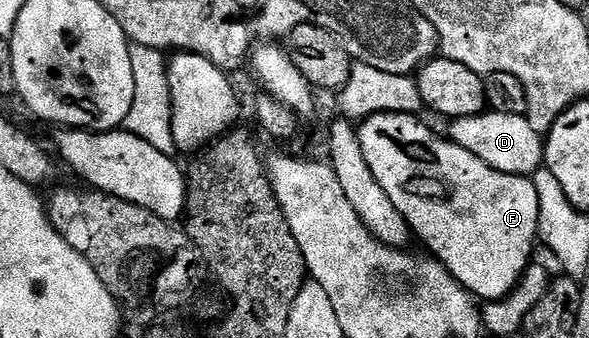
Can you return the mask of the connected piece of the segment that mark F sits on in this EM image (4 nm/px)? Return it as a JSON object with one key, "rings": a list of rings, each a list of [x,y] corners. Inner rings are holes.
{"rings":[[[382,112],[376,113],[362,120],[357,125],[358,138],[360,146],[364,150],[364,159],[368,162],[368,170],[372,170],[372,174],[376,174],[376,182],[380,182],[380,186],[384,190],[384,194],[388,194],[388,198],[392,198],[392,206],[396,206],[396,210],[400,210],[400,214],[406,219],[411,233],[415,237],[418,236],[431,248],[433,259],[438,260],[448,269],[467,292],[473,294],[479,301],[489,302],[491,300],[499,300],[514,291],[519,280],[521,280],[527,268],[532,263],[530,255],[534,252],[534,240],[539,239],[538,235],[538,219],[540,218],[540,202],[536,198],[536,186],[533,179],[529,176],[513,176],[512,174],[504,174],[500,170],[492,170],[492,166],[488,166],[488,162],[480,162],[480,158],[476,158],[476,154],[468,154],[468,150],[464,150],[460,146],[456,146],[453,140],[434,136],[434,132],[420,120],[417,115],[408,113],[392,113]]]}

